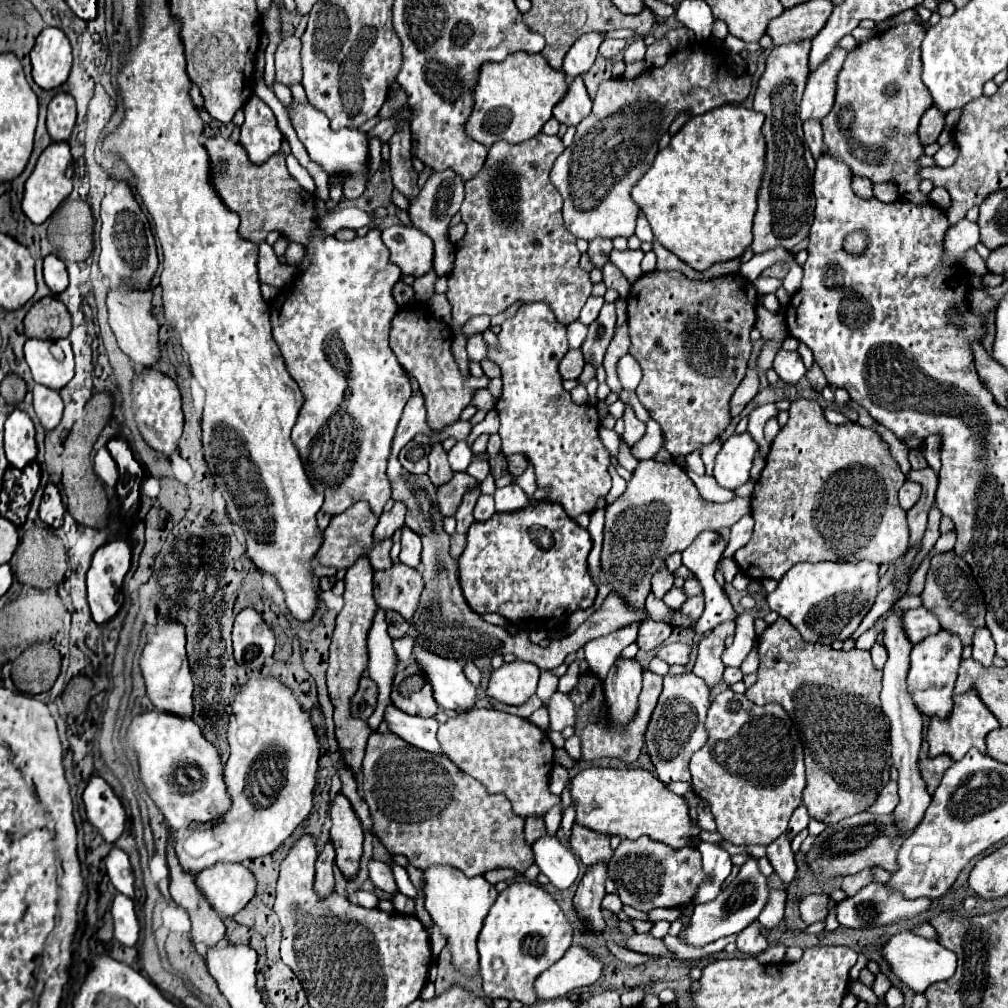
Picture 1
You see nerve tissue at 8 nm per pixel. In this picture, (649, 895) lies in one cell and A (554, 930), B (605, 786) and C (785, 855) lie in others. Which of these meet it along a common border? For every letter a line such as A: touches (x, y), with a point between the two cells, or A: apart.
A: apart
B: touches (657, 840)
C: apart

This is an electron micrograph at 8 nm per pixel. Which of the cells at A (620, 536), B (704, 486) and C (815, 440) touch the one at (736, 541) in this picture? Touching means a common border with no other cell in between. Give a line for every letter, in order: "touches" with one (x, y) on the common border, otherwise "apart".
A: touches (739, 519)
B: apart
C: touches (749, 539)

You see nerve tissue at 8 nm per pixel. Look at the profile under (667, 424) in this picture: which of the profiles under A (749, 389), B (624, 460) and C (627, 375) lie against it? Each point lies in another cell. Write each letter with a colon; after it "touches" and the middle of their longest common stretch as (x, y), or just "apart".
A: touches (733, 393)
B: apart
C: touches (639, 366)

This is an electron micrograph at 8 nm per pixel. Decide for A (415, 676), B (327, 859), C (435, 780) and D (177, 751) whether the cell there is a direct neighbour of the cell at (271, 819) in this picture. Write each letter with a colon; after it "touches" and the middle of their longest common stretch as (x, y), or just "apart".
A: apart
B: apart
C: apart
D: touches (223, 813)

